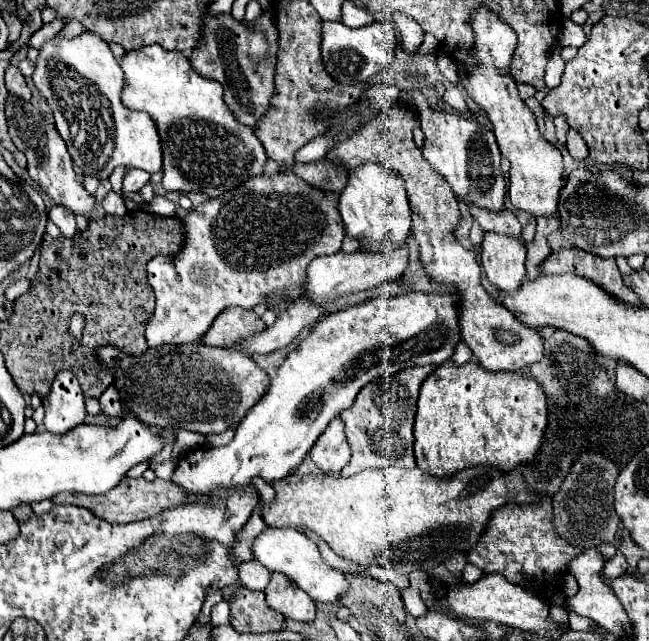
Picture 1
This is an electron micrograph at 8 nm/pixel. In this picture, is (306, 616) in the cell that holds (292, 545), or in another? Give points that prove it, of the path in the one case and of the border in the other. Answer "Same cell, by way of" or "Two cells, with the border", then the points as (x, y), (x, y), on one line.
Two cells, with the border (271, 573), (285, 574), (290, 580), (292, 580), (293, 583), (297, 584), (297, 587), (303, 588), (315, 600), (315, 603), (317, 603)

